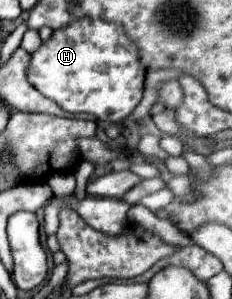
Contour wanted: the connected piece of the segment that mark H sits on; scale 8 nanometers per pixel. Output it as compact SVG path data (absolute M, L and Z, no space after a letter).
M82 19L80 23L72 23L66 29L54 31L54 35L42 43L42 47L32 53L32 63L28 71L28 81L48 99L56 101L68 113L92 113L100 121L120 123L124 121L134 107L140 103L144 93L144 67L140 67L140 59L136 55L136 47L128 43L124 29L116 27L116 23L104 23L102 19Z

